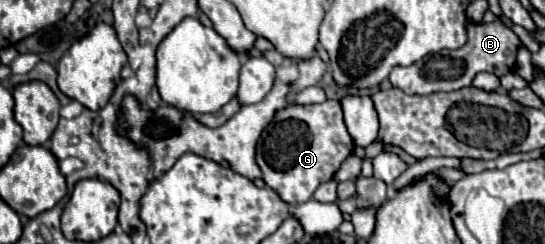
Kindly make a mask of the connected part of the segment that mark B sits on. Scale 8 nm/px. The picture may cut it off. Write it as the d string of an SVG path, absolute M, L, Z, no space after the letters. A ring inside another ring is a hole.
M495 20L491 24L483 22L469 22L467 26L467 42L465 46L457 50L441 50L437 54L427 54L425 58L417 60L415 64L407 68L393 68L389 80L395 88L403 90L405 94L433 94L433 92L451 92L465 86L471 86L473 78L479 72L491 72L495 76L503 76L515 70L517 62L517 46L519 46L517 34L507 28L501 20Z

